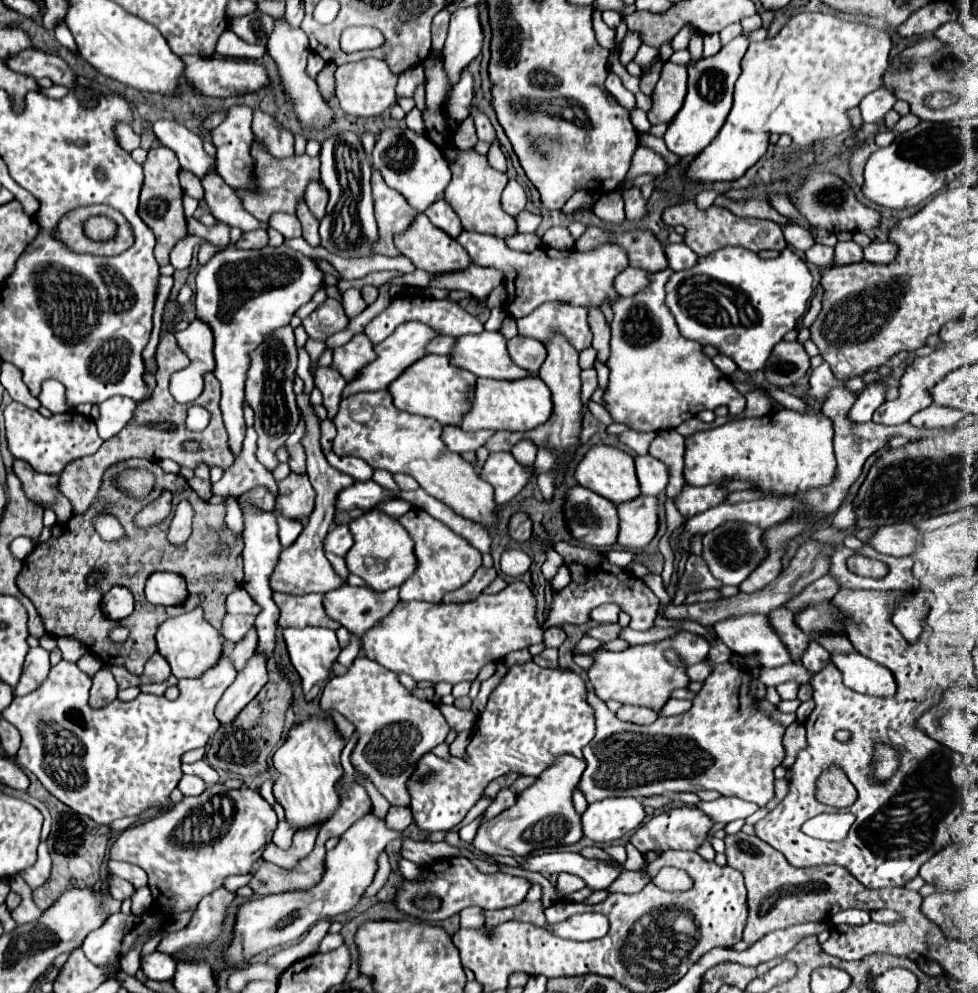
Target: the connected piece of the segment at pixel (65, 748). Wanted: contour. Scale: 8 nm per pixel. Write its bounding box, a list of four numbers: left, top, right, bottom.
[2,650,236,826]

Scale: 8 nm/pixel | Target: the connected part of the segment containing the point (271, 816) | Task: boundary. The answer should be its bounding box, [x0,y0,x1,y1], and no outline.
[110,784,278,916]

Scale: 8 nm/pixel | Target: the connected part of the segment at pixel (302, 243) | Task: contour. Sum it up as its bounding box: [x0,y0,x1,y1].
[284,237,414,280]

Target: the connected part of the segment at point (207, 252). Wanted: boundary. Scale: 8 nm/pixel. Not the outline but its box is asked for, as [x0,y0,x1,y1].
[198,238,217,265]

